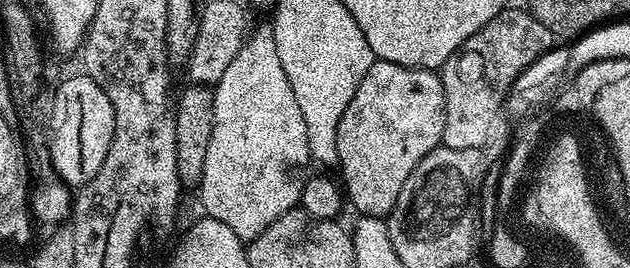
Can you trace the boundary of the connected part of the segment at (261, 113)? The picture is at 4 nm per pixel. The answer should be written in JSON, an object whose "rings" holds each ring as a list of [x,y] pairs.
{"rings":[[[265,22],[246,35],[239,54],[235,54],[223,78],[219,78],[213,88],[211,146],[207,146],[207,162],[203,162],[203,178],[199,185],[204,215],[223,222],[223,226],[231,226],[240,240],[254,240],[271,226],[271,222],[300,205],[308,164],[311,164],[311,157],[307,122],[303,122],[303,110],[299,110],[299,102],[295,102],[295,90],[291,90],[291,82],[287,82],[287,74],[283,74],[283,62],[279,62],[279,50],[275,50],[272,23]]]}

